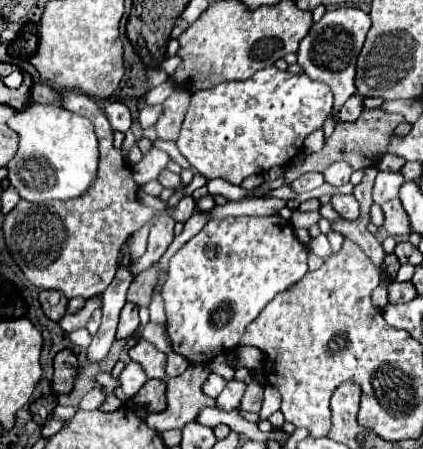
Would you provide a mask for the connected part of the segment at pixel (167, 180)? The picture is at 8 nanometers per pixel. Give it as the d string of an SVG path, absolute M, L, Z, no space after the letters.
M164 170L164 172L158 176L158 180L160 180L160 184L162 184L164 188L172 188L172 190L176 190L176 188L182 184L180 174L174 174L174 172L170 172L170 170Z

